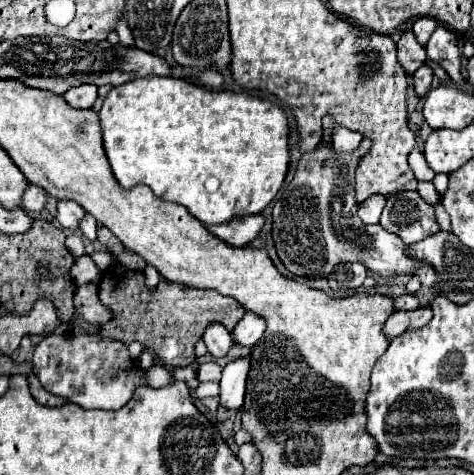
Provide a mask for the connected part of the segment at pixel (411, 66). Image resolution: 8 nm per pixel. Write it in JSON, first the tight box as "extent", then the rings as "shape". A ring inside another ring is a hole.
{"extent":[397,31,426,74],"shape":[[[407,31],[397,42],[397,58],[401,62],[401,66],[405,68],[405,72],[413,74],[426,60],[426,51],[421,46],[412,31]]]}

